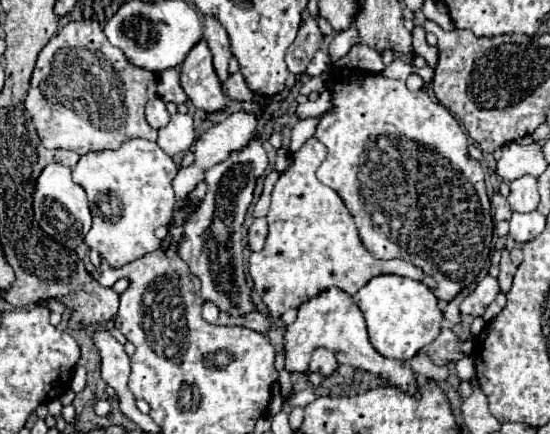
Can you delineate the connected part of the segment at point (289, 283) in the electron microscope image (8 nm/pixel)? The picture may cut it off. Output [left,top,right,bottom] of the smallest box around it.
[249,136,425,318]

